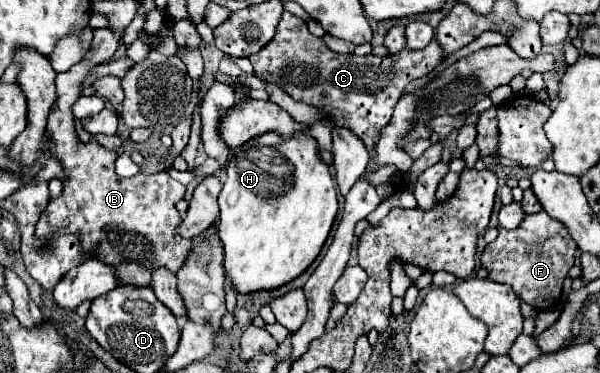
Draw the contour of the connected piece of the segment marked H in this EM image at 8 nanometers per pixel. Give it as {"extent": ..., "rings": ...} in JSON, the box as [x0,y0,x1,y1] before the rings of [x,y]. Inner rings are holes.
{"extent":[219,133,337,293],"rings":[[[263,133],[237,147],[227,165],[227,177],[219,195],[219,239],[225,249],[225,269],[239,293],[275,289],[301,275],[319,255],[337,215],[337,191],[329,165],[319,155],[319,143],[311,133],[279,137]]]}

